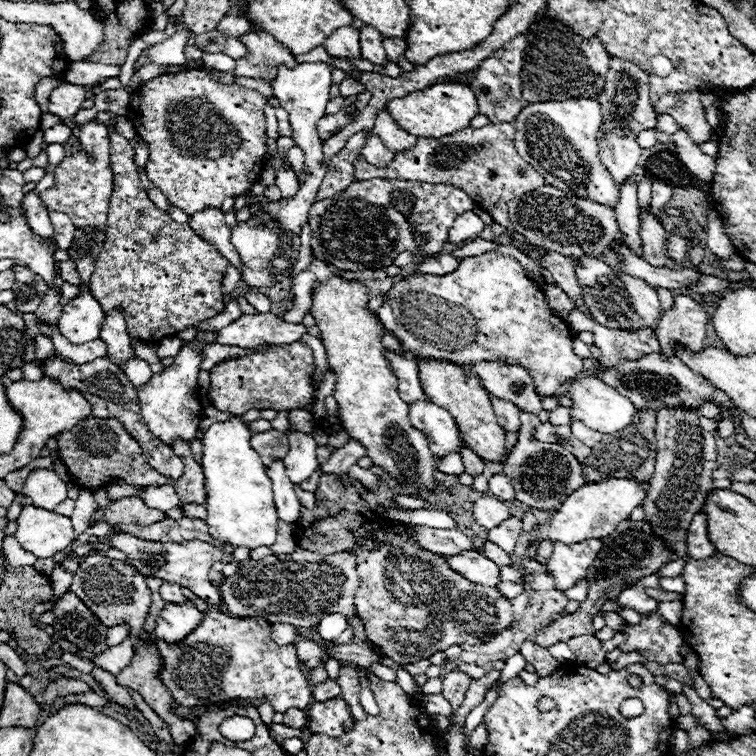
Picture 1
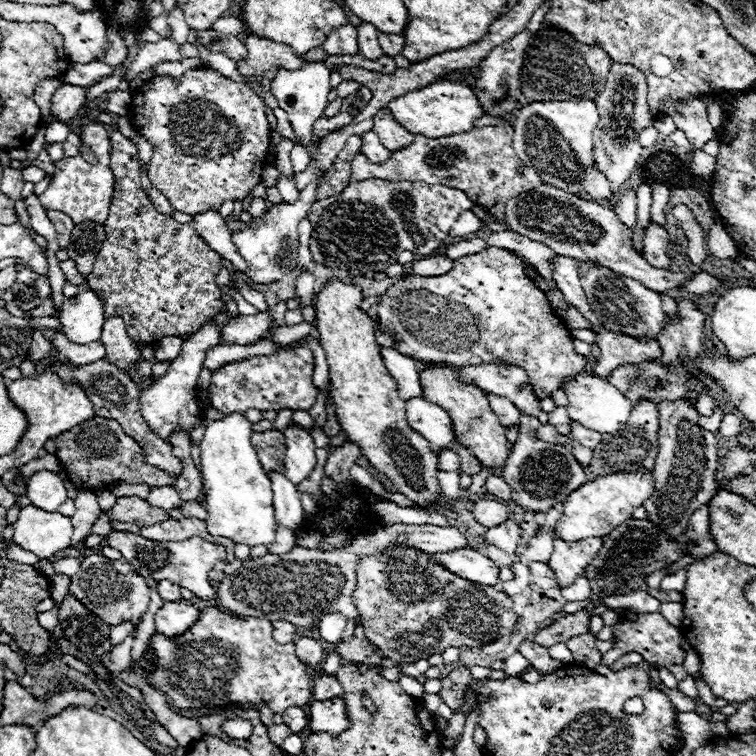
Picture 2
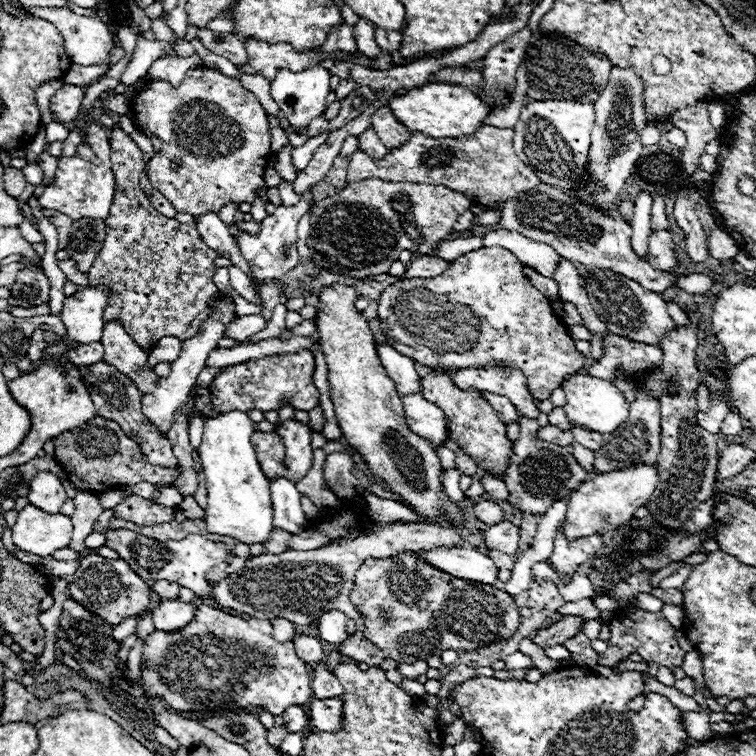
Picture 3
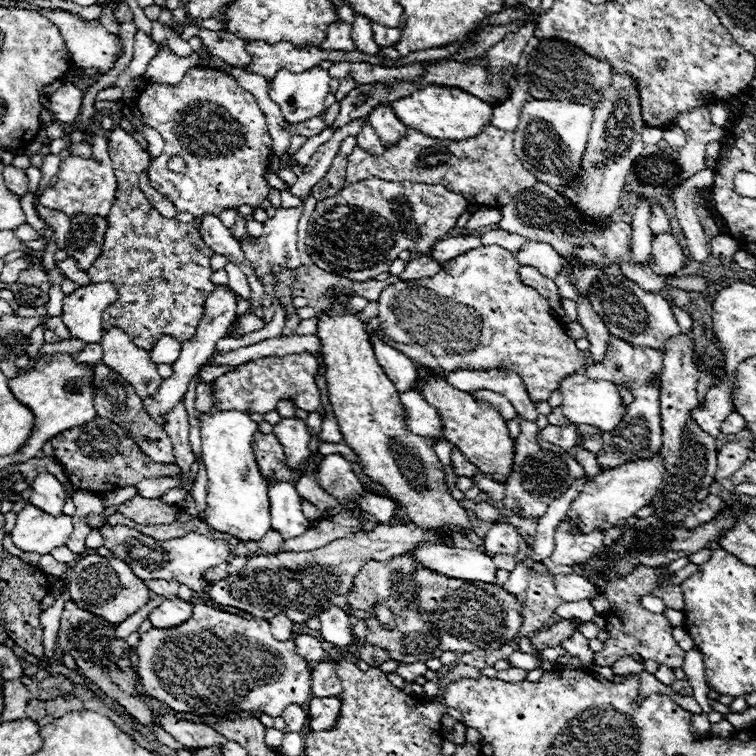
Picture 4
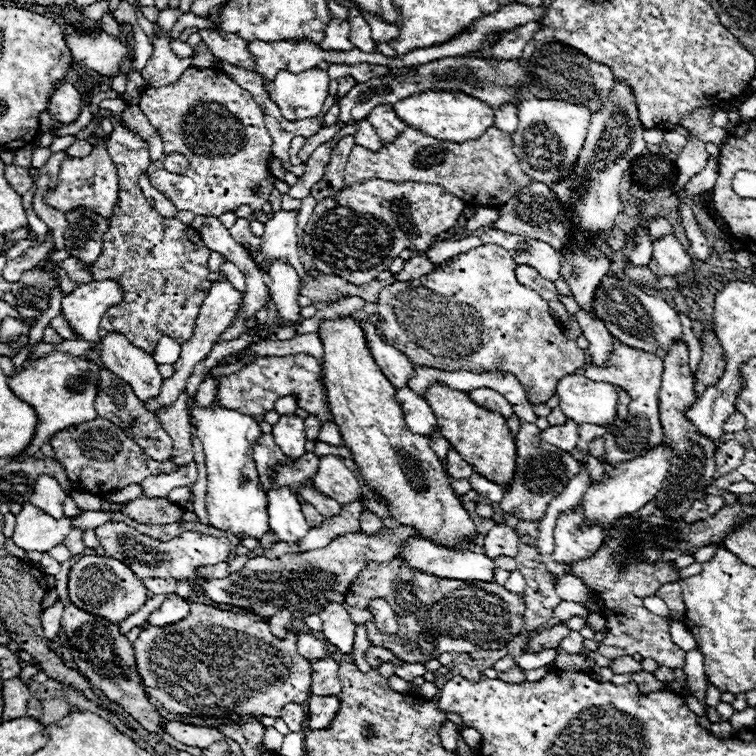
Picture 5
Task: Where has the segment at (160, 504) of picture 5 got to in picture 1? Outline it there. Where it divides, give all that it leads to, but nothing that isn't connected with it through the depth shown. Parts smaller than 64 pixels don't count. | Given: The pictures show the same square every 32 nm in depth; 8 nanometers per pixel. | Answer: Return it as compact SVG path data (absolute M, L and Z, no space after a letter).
M132 496L132 498L122 498L112 502L106 508L98 508L92 514L92 524L104 520L106 524L110 524L112 528L118 524L126 524L126 522L134 522L138 526L146 526L150 522L158 522L166 518L160 510L150 510L140 498Z

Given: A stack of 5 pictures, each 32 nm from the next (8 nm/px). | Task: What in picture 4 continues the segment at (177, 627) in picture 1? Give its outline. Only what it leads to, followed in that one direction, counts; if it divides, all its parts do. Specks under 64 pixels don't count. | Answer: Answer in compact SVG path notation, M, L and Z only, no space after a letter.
M180 598L164 600L156 610L150 612L150 622L154 628L172 628L180 626L192 616L192 604Z

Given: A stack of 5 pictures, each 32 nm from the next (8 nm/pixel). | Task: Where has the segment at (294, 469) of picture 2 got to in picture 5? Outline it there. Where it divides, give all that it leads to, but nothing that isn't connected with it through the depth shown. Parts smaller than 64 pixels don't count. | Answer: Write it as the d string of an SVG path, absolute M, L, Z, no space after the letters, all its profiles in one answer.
M280 416L280 420L274 424L272 434L282 448L282 452L290 460L298 460L306 454L306 432L304 432L304 420L298 416Z

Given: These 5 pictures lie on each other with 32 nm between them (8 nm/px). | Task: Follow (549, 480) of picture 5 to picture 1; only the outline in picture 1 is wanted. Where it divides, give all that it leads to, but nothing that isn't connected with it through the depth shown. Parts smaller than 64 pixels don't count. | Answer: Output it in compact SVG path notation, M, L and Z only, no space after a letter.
M520 410L520 434L518 434L518 444L512 448L508 454L504 474L514 482L516 490L516 500L530 506L530 508L540 508L540 510L554 510L556 504L562 504L568 494L578 490L582 482L582 466L574 458L574 454L566 448L564 452L558 452L556 444L532 444L532 430L538 426L540 418L536 414L530 414L526 410Z

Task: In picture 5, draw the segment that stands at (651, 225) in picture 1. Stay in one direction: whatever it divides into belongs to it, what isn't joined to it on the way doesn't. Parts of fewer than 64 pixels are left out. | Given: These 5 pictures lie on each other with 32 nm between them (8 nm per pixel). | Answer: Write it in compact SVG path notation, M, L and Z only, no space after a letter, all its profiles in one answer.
M668 234L654 242L652 260L648 266L658 276L680 278L680 274L692 268L692 258L686 252L686 248L672 234Z

